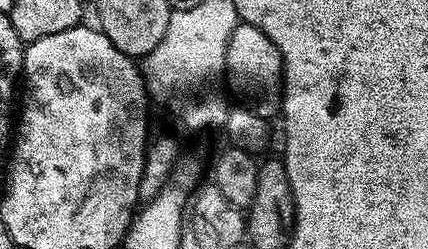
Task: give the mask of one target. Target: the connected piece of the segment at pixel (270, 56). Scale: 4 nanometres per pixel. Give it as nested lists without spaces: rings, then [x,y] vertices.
[[[236,26],[230,44],[226,44],[224,72],[227,89],[232,89],[240,97],[237,99],[261,118],[271,119],[271,114],[281,109],[284,61],[280,49],[272,43],[270,36],[266,36],[266,32],[258,32],[258,28],[253,26]]]

